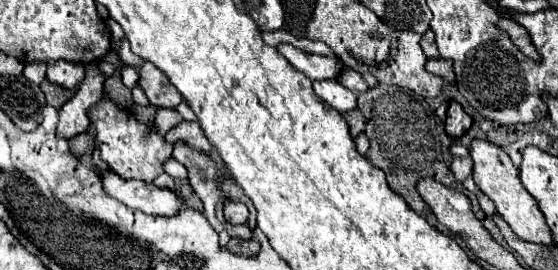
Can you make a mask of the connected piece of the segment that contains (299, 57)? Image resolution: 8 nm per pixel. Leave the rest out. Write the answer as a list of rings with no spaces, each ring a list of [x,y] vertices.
[[[280,43],[278,53],[284,55],[296,69],[300,69],[302,73],[306,73],[312,81],[314,79],[336,79],[336,75],[340,73],[340,69],[344,67],[344,63],[340,63],[338,59],[330,59],[324,55],[316,55],[316,53],[306,53],[302,49],[296,49],[290,43]]]

